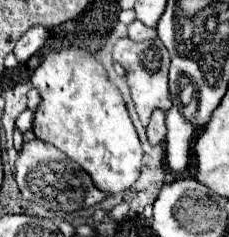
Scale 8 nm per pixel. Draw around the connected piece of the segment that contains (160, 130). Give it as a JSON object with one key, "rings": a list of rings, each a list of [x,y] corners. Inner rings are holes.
{"rings":[[[155,111],[155,113],[151,115],[149,127],[147,127],[147,137],[149,137],[149,143],[151,143],[151,145],[161,145],[161,143],[165,141],[165,135],[167,135],[165,115],[163,115],[163,111]]]}

